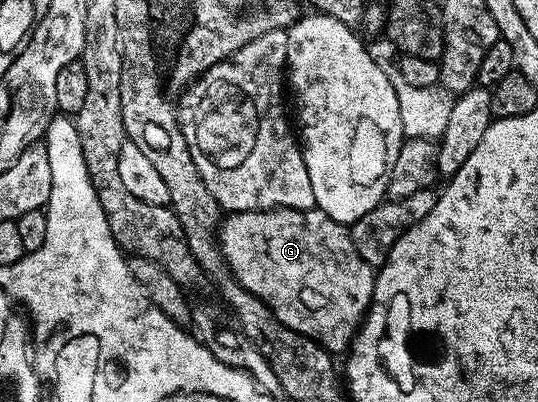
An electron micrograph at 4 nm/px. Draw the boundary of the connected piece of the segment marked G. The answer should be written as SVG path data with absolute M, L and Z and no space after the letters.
M259 209L253 213L228 213L218 230L220 249L232 276L252 292L291 331L300 332L329 351L349 348L374 295L375 268L358 255L349 226L339 225L321 209Z

